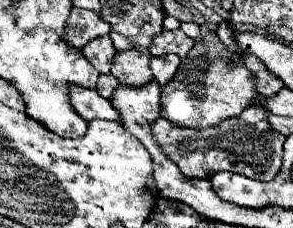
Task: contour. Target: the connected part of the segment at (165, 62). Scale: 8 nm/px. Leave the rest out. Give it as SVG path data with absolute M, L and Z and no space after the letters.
M169 54L163 58L151 58L151 62L149 62L149 68L161 88L173 78L177 66L179 66L179 56L175 56L175 54Z

